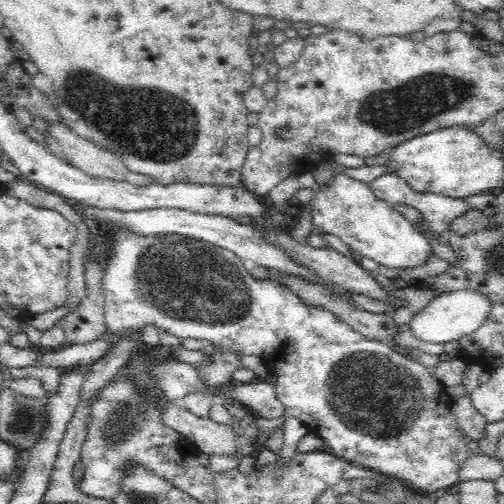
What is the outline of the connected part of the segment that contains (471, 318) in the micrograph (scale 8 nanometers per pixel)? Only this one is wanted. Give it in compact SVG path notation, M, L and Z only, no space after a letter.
M460 290L434 298L422 312L409 319L410 330L418 340L447 345L458 341L463 335L473 334L488 316L490 303L476 292Z

